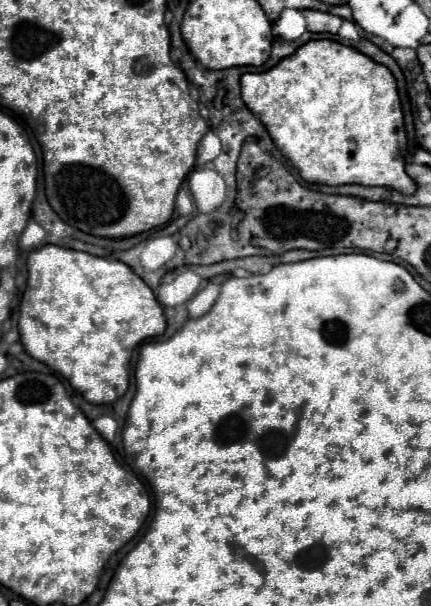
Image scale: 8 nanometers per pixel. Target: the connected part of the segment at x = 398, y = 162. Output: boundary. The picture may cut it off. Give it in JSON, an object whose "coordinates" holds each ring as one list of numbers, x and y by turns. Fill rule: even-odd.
{"coordinates":[[313,40,295,54,283,58,275,68,261,74,241,76,241,98,245,106,265,124,279,152,297,168,309,184,361,184,387,186,403,194,415,192,415,182,405,172,407,134,393,74,369,56,335,40]]}

